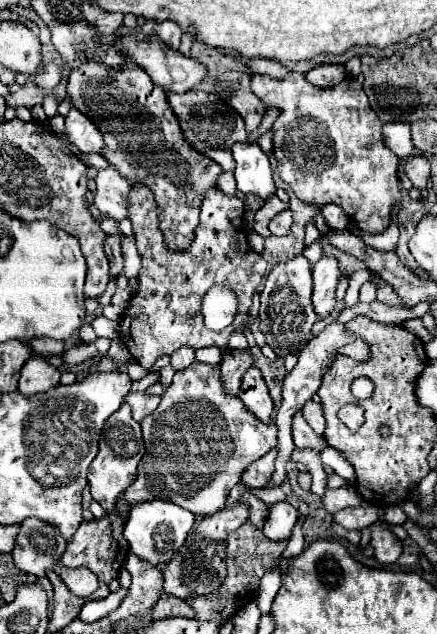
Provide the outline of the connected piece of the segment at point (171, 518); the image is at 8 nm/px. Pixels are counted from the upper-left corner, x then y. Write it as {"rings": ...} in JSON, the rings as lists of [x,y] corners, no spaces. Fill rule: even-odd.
{"rings":[[[154,499],[154,501],[144,501],[132,505],[126,525],[124,525],[124,537],[130,545],[130,551],[138,555],[140,559],[152,563],[152,565],[162,565],[172,559],[172,555],[184,545],[188,533],[194,527],[194,515],[180,505],[164,499]]]}

